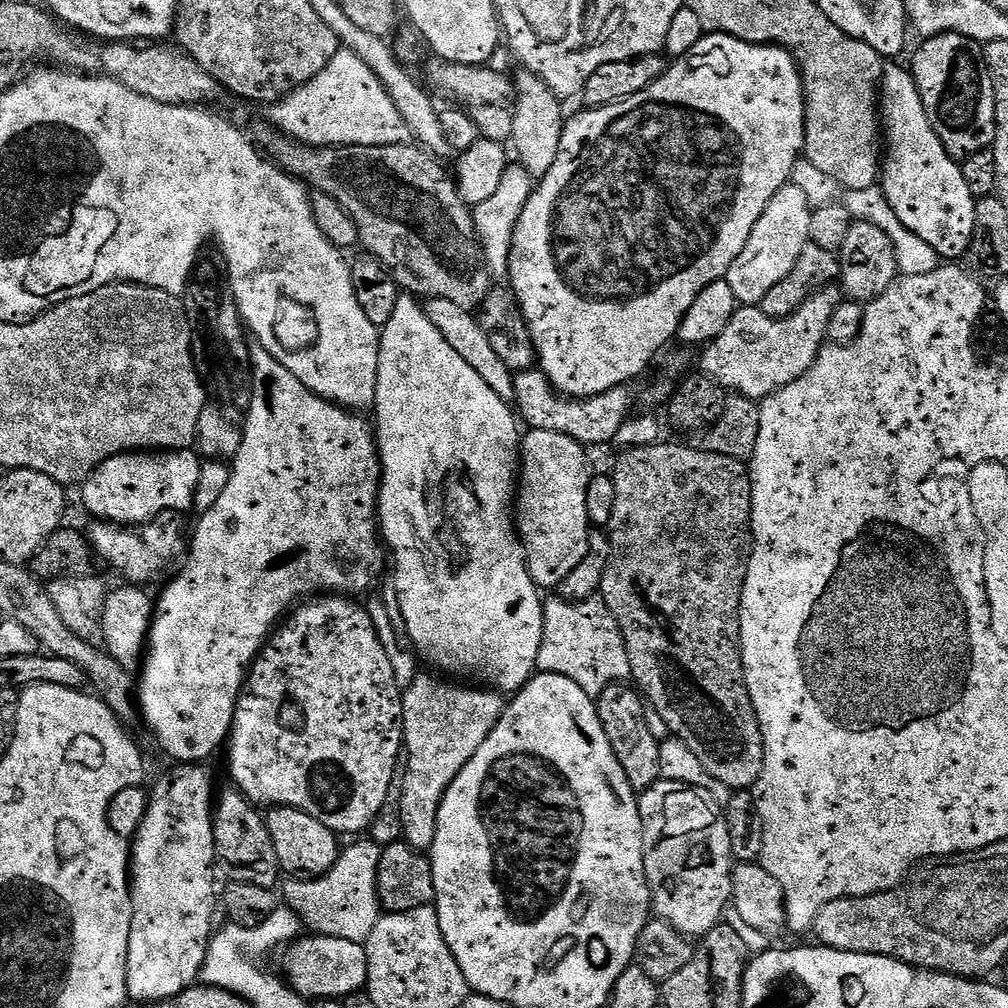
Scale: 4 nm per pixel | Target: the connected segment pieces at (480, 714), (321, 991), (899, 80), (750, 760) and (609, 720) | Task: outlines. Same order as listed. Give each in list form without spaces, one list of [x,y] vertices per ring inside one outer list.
[[[439,675],[436,676],[416,676],[402,692],[402,718],[404,719],[404,743],[402,745],[403,751],[406,753],[406,764],[408,760],[408,769],[403,769],[402,775],[404,777],[404,789],[402,790],[401,802],[401,834],[403,843],[409,844],[410,847],[417,850],[431,849],[434,842],[434,834],[438,830],[438,810],[442,798],[446,794],[446,790],[450,786],[450,782],[454,782],[454,778],[458,778],[458,774],[462,770],[462,766],[466,766],[466,762],[470,762],[470,758],[474,758],[474,754],[478,754],[478,746],[482,746],[482,742],[486,742],[486,738],[490,734],[490,730],[494,730],[494,726],[500,721],[500,716],[504,713],[506,707],[506,700],[499,691],[485,690],[480,686],[472,686],[476,688],[463,688],[463,683],[452,682],[456,684],[447,684]]]
[[[304,934],[291,945],[290,951],[292,951],[292,969],[289,970],[287,979],[299,996],[343,998],[352,992],[361,991],[367,985],[368,963],[364,944],[346,942],[346,938]]]
[[[885,67],[884,76],[880,79],[879,99],[882,103],[878,111],[882,117],[882,132],[886,137],[886,155],[882,160],[884,196],[890,202],[894,214],[898,214],[898,222],[902,222],[902,226],[909,228],[914,234],[918,234],[918,238],[922,238],[926,246],[936,251],[941,261],[959,261],[959,256],[963,257],[972,245],[972,235],[976,229],[974,210],[977,197],[970,194],[970,186],[966,186],[966,178],[962,178],[957,157],[948,153],[945,137],[937,131],[929,118],[926,106],[922,102],[922,94],[907,67]]]
[[[653,442],[642,444],[619,453],[616,469],[610,472],[614,484],[613,516],[606,527],[610,555],[604,567],[599,595],[608,604],[614,618],[620,624],[620,633],[626,642],[626,654],[630,658],[631,679],[635,687],[646,697],[651,711],[662,714],[668,732],[675,739],[686,742],[690,750],[702,762],[702,766],[718,782],[730,790],[755,789],[764,765],[764,739],[754,710],[752,694],[746,686],[744,663],[740,653],[740,603],[748,573],[748,558],[752,554],[752,474],[743,459],[703,452],[698,446],[687,448],[684,444]]]
[[[621,682],[602,690],[602,694],[595,697],[595,701],[602,730],[606,730],[610,746],[614,746],[614,758],[618,758],[618,766],[622,766],[626,773],[626,782],[630,782],[636,793],[645,792],[662,779],[661,741],[658,733],[650,730],[649,709],[646,707],[645,697],[631,683]]]

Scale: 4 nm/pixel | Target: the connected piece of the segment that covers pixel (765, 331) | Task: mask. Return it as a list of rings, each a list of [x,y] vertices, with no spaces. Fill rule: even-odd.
[[[829,286],[819,288],[794,314],[781,320],[770,318],[758,306],[737,307],[730,322],[726,322],[726,330],[703,349],[703,375],[717,380],[729,393],[763,400],[810,370],[826,343],[830,314],[840,303],[841,289]]]

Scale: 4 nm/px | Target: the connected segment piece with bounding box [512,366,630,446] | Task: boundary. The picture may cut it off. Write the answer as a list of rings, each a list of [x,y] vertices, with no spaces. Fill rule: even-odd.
[[[533,366],[517,371],[514,382],[514,408],[521,421],[534,430],[554,430],[556,434],[566,434],[585,446],[609,444],[615,441],[618,430],[630,415],[628,409],[628,388],[611,388],[602,394],[573,398],[563,396],[546,378],[539,367]]]

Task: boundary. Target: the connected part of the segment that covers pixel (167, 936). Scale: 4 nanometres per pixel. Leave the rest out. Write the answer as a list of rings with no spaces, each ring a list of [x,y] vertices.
[[[200,762],[172,767],[176,768],[170,769],[153,788],[150,788],[146,818],[142,818],[142,826],[130,844],[132,925],[126,986],[129,1001],[137,1000],[140,1004],[155,1005],[159,1001],[169,1000],[193,987],[200,980],[200,971],[208,953],[208,942],[214,935],[212,915],[218,912],[218,861],[212,825],[212,776]]]

